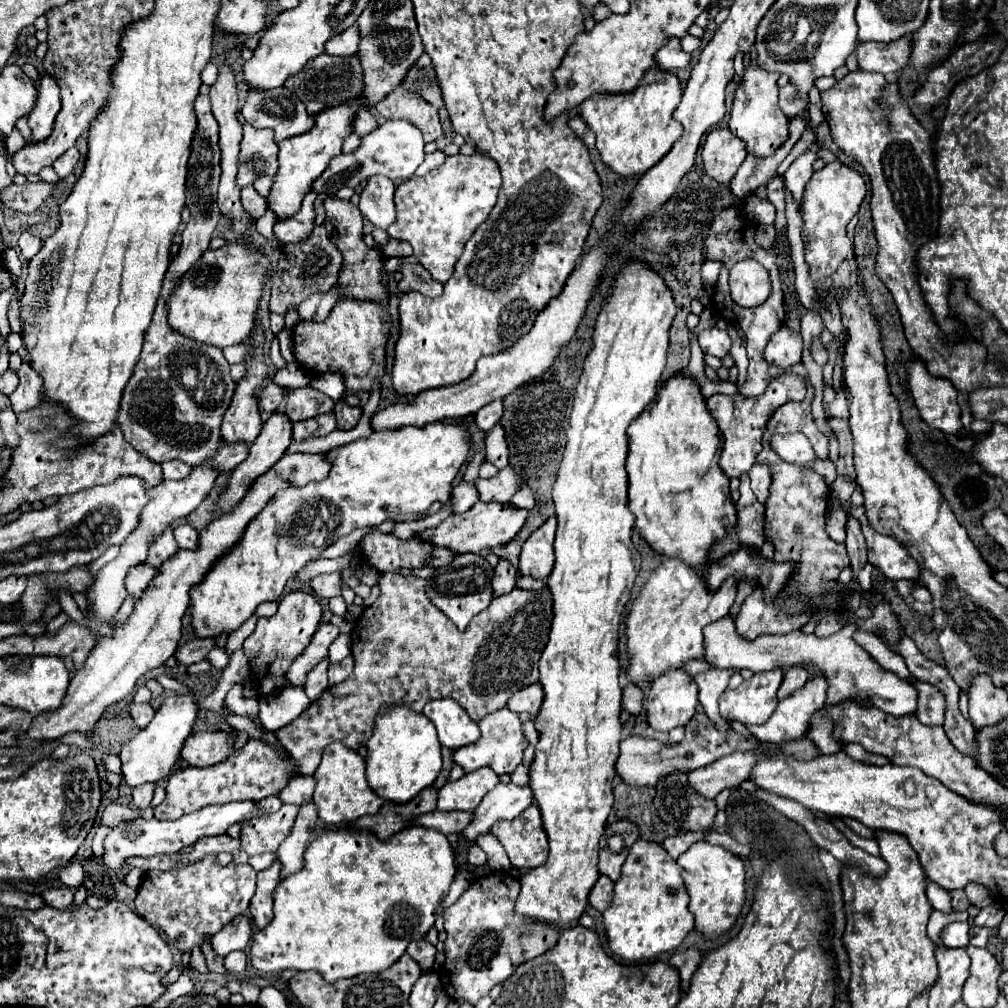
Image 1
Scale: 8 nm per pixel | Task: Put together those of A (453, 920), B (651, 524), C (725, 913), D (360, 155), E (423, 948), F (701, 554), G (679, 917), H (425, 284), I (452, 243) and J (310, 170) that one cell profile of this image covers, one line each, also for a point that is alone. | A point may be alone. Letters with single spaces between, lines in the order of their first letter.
A
B F
C
D
E
G
H
I
J

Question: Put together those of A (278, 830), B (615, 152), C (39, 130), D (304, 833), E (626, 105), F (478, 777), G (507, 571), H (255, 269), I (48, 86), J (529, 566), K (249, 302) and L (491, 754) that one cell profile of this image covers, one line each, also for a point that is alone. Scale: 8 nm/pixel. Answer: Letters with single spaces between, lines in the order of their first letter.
A
B E
C I
D
F
G
H K
J
L

